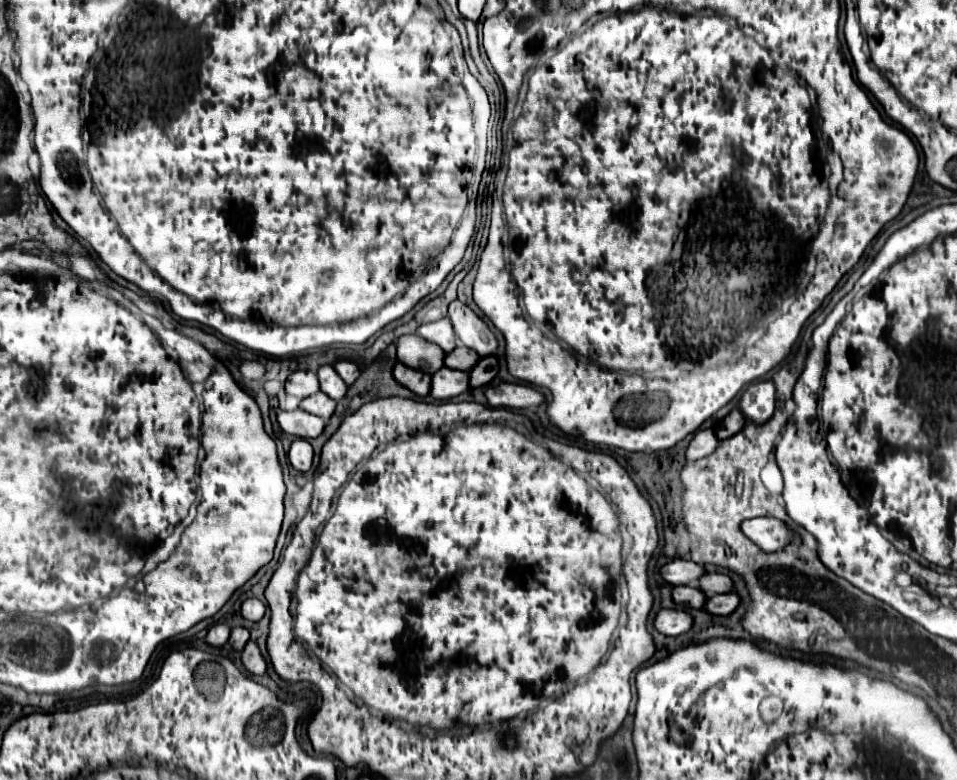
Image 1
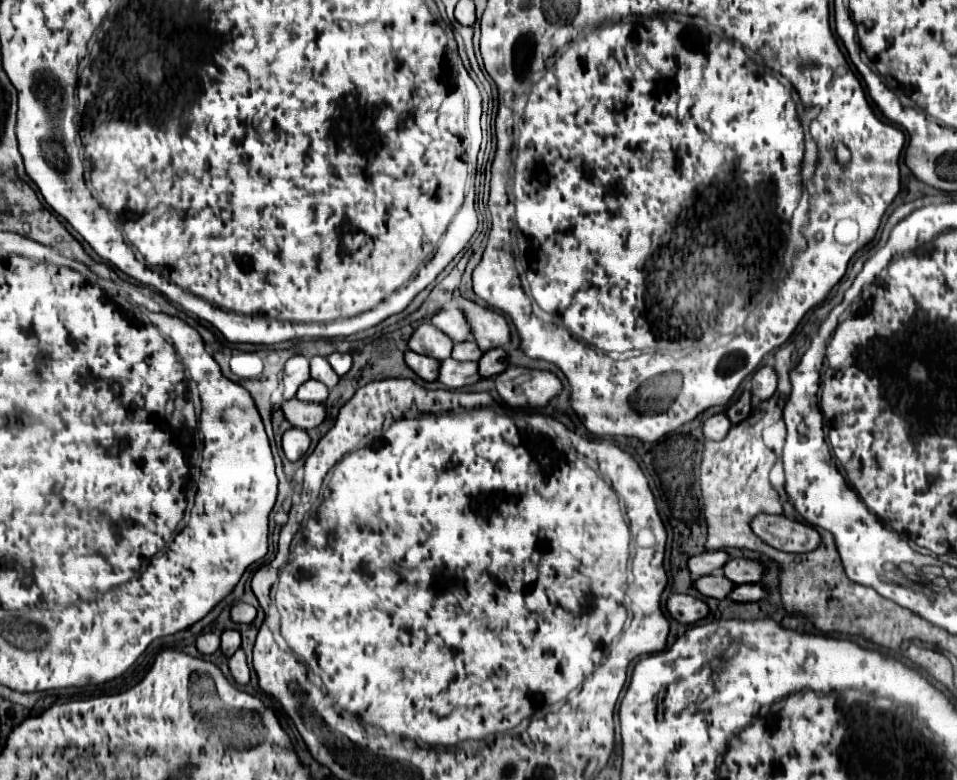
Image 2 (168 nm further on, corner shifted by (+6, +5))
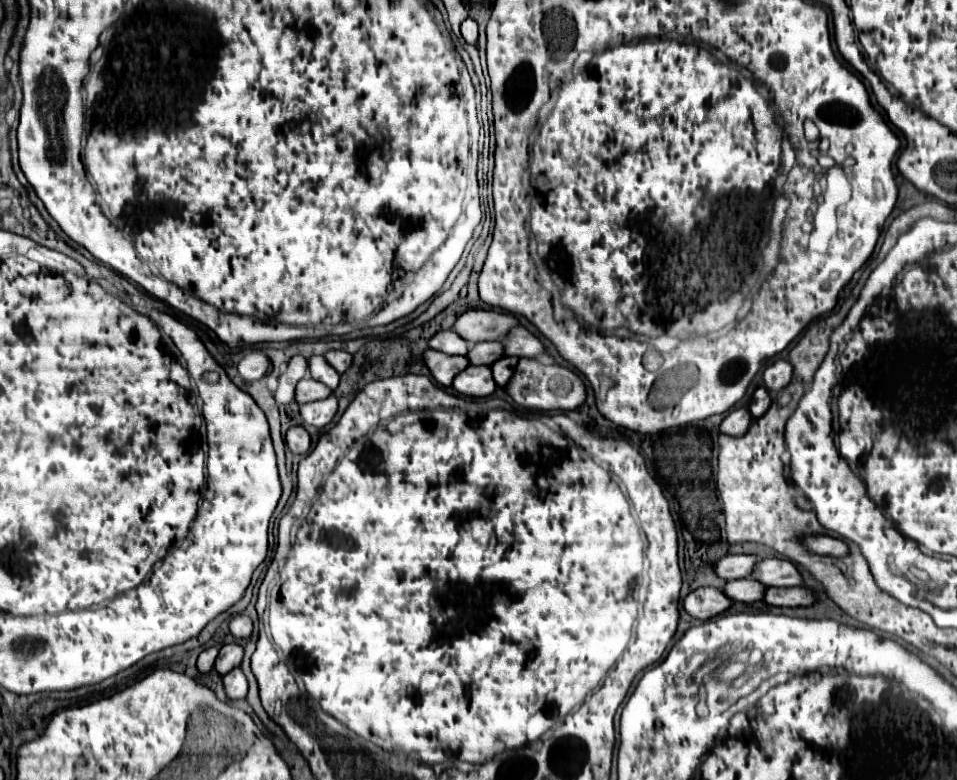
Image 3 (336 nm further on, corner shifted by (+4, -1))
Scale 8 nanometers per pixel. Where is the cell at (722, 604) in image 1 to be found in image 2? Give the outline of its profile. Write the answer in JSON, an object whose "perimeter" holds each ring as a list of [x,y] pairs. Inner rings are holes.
{"perimeter":[[[748,583],[748,585],[736,585],[730,593],[732,601],[760,601],[766,599],[766,587],[762,583]]]}

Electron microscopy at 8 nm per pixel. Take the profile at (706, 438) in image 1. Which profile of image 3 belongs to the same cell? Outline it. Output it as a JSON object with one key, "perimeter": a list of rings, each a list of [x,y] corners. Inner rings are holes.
{"perimeter":[[[734,409],[722,423],[720,423],[720,433],[730,435],[730,437],[740,437],[746,433],[746,425],[752,423],[752,417],[748,415],[748,409]]]}

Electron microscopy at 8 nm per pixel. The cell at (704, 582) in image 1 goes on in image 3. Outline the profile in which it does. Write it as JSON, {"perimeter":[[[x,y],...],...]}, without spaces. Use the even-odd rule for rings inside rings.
{"perimeter":[[[788,559],[758,561],[752,579],[766,587],[796,587],[802,583],[798,569]]]}

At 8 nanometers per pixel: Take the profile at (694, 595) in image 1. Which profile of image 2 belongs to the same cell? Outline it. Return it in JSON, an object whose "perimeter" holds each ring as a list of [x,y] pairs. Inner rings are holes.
{"perimeter":[[[706,575],[700,577],[694,587],[704,595],[704,597],[716,597],[716,599],[724,599],[730,595],[730,589],[734,589],[736,585],[724,577],[724,575]]]}

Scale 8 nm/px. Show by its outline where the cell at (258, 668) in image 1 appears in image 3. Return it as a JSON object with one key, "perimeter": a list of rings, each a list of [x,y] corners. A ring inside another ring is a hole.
{"perimeter":[[[240,667],[232,669],[230,673],[226,673],[222,677],[222,681],[224,681],[224,687],[226,687],[228,699],[244,699],[246,697],[246,693],[248,693],[248,681],[246,681],[246,677],[244,677],[244,673],[242,673]]]}

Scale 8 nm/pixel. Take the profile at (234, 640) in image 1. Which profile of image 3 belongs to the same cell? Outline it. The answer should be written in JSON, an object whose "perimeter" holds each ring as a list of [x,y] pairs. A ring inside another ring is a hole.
{"perimeter":[[[238,643],[224,645],[224,647],[220,649],[220,653],[218,653],[218,659],[216,659],[214,669],[216,669],[220,675],[226,675],[228,671],[232,671],[234,667],[238,667],[238,665],[240,665],[242,655],[244,655],[242,645],[238,645]]]}

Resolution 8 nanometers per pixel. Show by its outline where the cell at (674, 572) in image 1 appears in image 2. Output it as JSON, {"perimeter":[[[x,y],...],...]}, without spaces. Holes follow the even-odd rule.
{"perimeter":[[[706,551],[698,557],[690,557],[688,567],[694,577],[704,577],[712,573],[722,573],[722,565],[726,565],[728,559],[730,555],[726,551]]]}

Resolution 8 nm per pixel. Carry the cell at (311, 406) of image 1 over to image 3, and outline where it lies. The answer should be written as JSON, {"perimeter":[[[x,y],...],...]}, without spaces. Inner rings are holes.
{"perimeter":[[[304,377],[298,383],[298,389],[296,389],[296,401],[300,405],[312,403],[312,401],[320,401],[320,399],[326,399],[330,395],[332,395],[332,391],[328,387],[324,387],[324,383],[316,383],[310,377]]]}

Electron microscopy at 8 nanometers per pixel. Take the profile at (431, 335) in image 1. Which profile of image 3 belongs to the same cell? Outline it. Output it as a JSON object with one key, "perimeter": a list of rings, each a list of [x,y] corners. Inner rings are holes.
{"perimeter":[[[470,309],[462,313],[452,329],[470,345],[482,341],[502,341],[508,333],[508,327],[518,325],[516,317],[510,313],[486,311],[486,309]]]}

